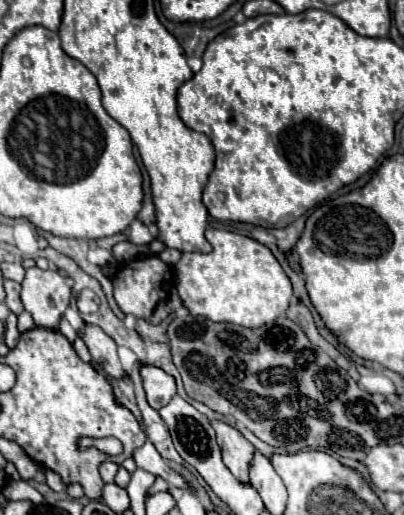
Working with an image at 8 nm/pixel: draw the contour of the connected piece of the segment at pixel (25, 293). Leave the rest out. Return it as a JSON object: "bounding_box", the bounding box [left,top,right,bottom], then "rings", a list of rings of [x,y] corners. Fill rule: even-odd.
{"bounding_box":[20,266,72,330],"rings":[[[34,266],[26,270],[20,300],[24,310],[34,318],[36,326],[56,330],[70,304],[70,292],[72,290],[62,272],[40,270]]]}

